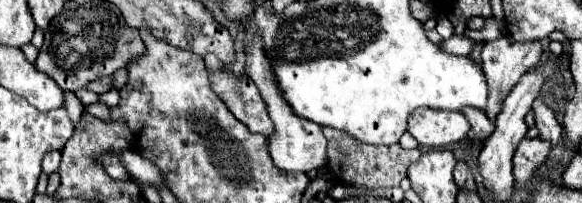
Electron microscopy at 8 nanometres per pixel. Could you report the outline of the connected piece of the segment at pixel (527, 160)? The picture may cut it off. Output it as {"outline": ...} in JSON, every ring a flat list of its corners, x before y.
{"outline":[[524,137,514,153,514,177,518,181,518,185,524,185,534,169,538,169,546,157,550,153,550,143,546,143,544,139,536,137,536,139,530,139,530,137]]}

